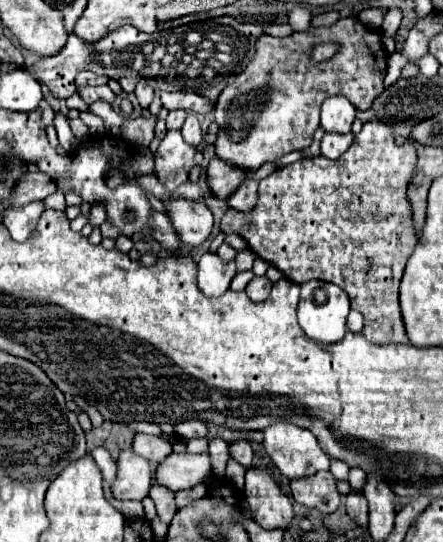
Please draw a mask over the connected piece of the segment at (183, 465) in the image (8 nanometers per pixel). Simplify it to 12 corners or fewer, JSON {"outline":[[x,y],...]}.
{"outline":[[171,452],[155,482],[173,492],[211,474],[209,454]]}

